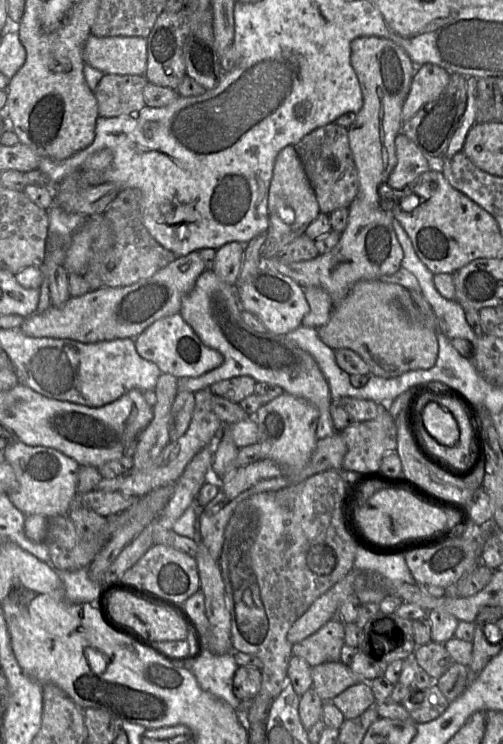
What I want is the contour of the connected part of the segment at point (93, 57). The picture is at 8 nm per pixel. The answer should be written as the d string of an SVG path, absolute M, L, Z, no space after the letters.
M90 35L83 47L83 60L104 74L144 75L147 38Z

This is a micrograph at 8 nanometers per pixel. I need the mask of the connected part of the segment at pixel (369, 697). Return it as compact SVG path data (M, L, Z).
M365 681L350 686L331 702L342 712L345 719L357 718L376 704L370 683Z

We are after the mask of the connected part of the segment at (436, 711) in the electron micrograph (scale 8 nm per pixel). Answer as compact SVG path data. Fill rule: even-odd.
M434 684L424 690L411 691L401 704L413 721L420 724L438 718L446 710L449 701Z

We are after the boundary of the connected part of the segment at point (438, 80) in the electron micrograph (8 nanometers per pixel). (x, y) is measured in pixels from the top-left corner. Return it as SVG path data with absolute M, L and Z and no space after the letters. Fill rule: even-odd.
M430 63L414 70L410 91L402 107L403 123L421 107L438 97L448 85L450 76L444 68Z

